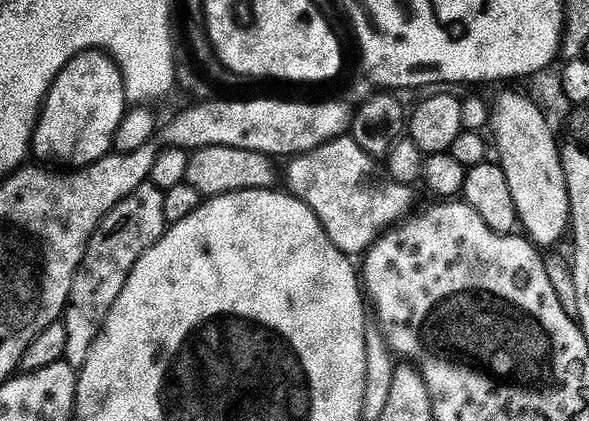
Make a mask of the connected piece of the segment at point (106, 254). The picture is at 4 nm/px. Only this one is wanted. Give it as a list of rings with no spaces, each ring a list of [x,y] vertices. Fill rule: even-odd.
[[[151,182],[138,186],[100,223],[90,238],[82,266],[74,274],[74,286],[70,286],[70,298],[64,307],[62,323],[66,326],[66,354],[64,360],[71,368],[79,369],[90,358],[90,346],[103,330],[106,318],[122,294],[122,286],[130,278],[138,258],[157,244],[166,231],[164,223],[164,191]]]

